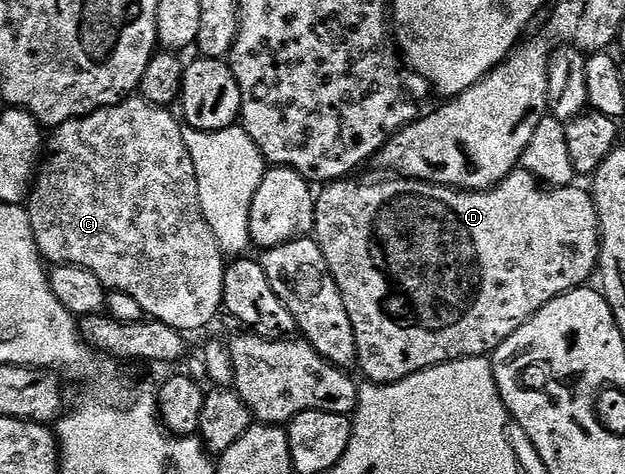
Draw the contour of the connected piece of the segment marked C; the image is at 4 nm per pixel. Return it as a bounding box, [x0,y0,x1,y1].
[27,96,227,332]

